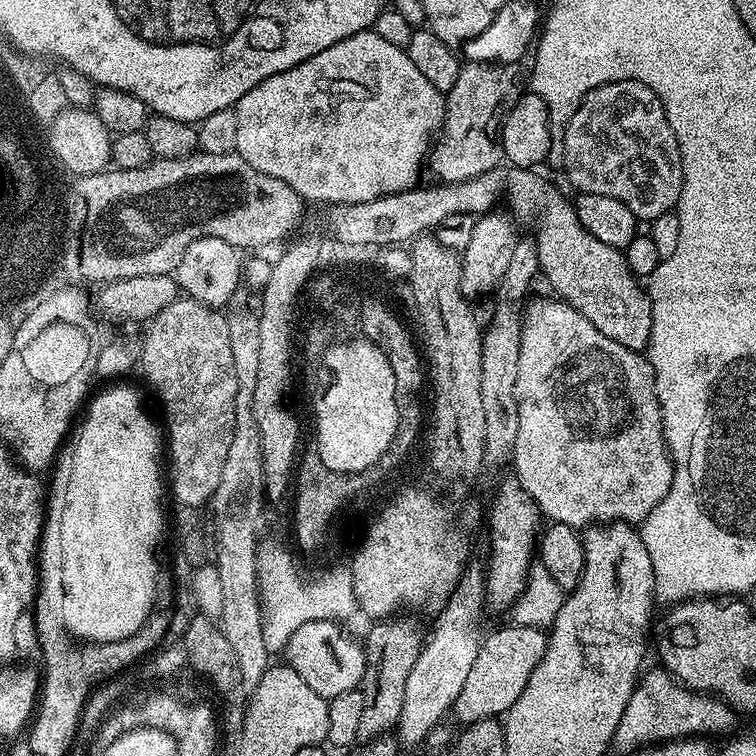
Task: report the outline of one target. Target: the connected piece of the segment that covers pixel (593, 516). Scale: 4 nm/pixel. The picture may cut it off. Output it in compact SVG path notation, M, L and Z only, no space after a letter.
M559 298L552 300L536 300L532 305L527 305L523 313L521 326L521 350L518 355L518 376L516 386L516 398L518 406L518 436L514 442L511 456L511 467L516 467L514 479L516 483L526 490L526 494L539 510L541 517L547 518L553 524L565 524L577 530L583 530L594 524L611 524L623 522L633 526L644 523L644 519L666 498L666 494L672 485L673 463L668 455L668 445L664 442L664 423L658 406L658 394L656 393L656 379L650 362L641 353L630 350L614 338L606 338L578 310L574 310L569 304Z

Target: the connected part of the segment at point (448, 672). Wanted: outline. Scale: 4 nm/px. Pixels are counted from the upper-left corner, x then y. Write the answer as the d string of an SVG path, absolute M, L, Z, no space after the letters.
M469 565L447 602L439 609L434 628L421 645L420 654L406 681L402 712L396 727L397 739L403 744L422 744L430 730L439 727L444 714L455 705L462 686L466 684L474 660L483 647L484 608L486 609L487 583L485 571Z

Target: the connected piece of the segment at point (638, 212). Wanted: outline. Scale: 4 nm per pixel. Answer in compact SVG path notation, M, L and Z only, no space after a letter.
M619 80L590 90L564 125L564 172L577 193L607 194L618 202L630 206L637 220L656 220L660 215L675 209L682 194L682 162L678 150L678 138L670 130L666 110L662 102L646 86L637 80Z

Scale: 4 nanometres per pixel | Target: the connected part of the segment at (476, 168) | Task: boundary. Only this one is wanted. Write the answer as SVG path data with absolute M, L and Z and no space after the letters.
M467 61L461 65L457 81L446 94L444 122L428 155L428 168L441 183L475 180L478 174L488 173L501 165L500 129L504 117L524 90L520 68L519 63Z

